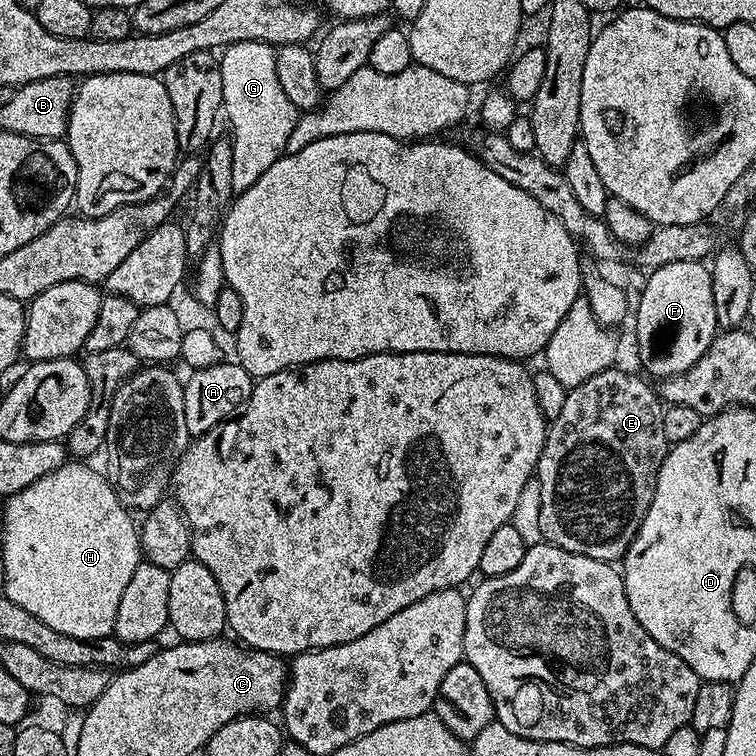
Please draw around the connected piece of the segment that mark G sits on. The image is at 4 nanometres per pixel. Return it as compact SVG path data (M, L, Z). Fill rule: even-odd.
M259 40L232 44L219 53L218 67L222 74L222 108L226 116L228 112L228 120L232 123L232 190L239 194L254 186L254 182L258 182L258 178L262 178L262 174L266 174L266 170L274 166L278 157L285 155L284 147L296 125L298 110L294 102L286 98L282 86L278 86L276 48L273 45L261 44Z

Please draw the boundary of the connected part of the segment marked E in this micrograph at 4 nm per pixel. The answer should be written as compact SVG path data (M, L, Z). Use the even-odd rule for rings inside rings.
M613 366L602 373L594 374L588 381L582 382L577 388L573 388L567 393L559 415L550 421L548 436L544 439L542 454L538 458L534 473L536 480L541 483L542 502L539 525L542 528L543 539L547 543L558 546L567 552L582 554L586 558L609 562L619 561L624 553L628 551L630 542L636 537L636 530L639 528L642 518L654 498L658 470L662 466L662 462L666 458L670 447L666 433L662 430L662 414L664 413L665 405L662 403L657 389L653 385L651 388L647 384L649 381L647 379L644 380L639 380L638 377L631 376L628 372L623 372L620 366Z

